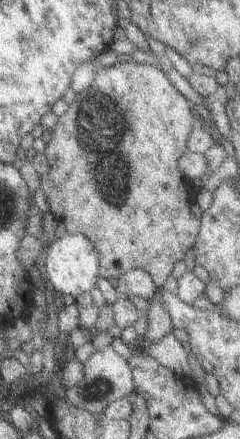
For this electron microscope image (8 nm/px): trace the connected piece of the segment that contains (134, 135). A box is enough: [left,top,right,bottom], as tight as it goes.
[39,58,202,288]

